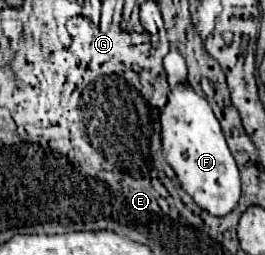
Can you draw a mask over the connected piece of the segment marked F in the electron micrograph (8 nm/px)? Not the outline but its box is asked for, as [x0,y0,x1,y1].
[161,50,241,216]

